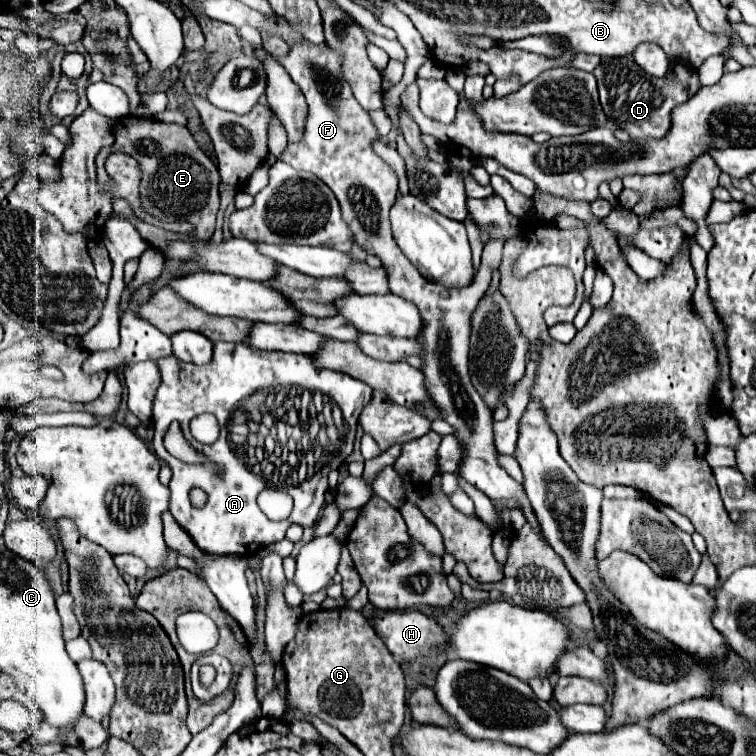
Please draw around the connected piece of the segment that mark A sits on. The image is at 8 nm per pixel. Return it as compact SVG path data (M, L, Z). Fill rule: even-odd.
M216 342L212 364L204 368L196 364L184 364L176 356L160 358L156 360L156 364L158 364L162 382L154 396L154 412L152 412L154 442L152 444L154 444L156 456L168 462L168 466L172 468L170 512L178 520L178 524L192 536L198 548L208 554L252 556L260 546L282 540L290 524L312 528L318 522L320 510L324 506L324 494L328 490L328 472L336 470L352 452L358 416L366 406L366 384L340 372L318 370L312 366L310 356L304 356L304 354L256 352L246 344L236 344L236 342ZM274 388L304 388L306 392L320 392L322 396L328 396L328 400L332 400L340 408L344 416L344 424L348 426L348 432L344 434L344 444L340 444L340 452L330 452L326 456L324 466L320 466L306 482L294 484L294 482L286 482L286 478L282 480L280 464L274 462L274 450L266 450L264 442L266 442L268 430L262 428L260 406L264 406L268 396L254 396L254 394L260 394L260 392L270 394ZM204 412L214 414L220 426L220 436L214 444L202 444L194 440L188 428L190 420ZM174 420L180 424L188 442L196 450L204 452L216 464L210 464L206 468L190 466L166 452L162 438ZM212 466L220 466L224 470L224 476L216 478ZM282 484L288 484L288 486L282 486ZM194 486L202 488L208 494L208 502L202 510L196 510L190 504L188 492ZM266 486L284 490L292 496L294 510L290 518L272 522L268 516L260 512L256 498Z

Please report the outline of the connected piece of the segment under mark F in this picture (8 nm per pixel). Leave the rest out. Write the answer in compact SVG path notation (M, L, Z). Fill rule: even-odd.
M308 40L292 44L286 58L286 72L300 86L308 102L308 120L304 140L300 144L288 144L282 160L294 166L296 170L310 170L324 184L330 186L342 208L342 220L348 224L352 238L368 254L374 254L382 260L382 266L388 274L388 288L392 294L416 304L422 330L418 342L422 346L422 374L424 386L428 390L434 406L440 406L442 418L454 428L454 436L462 446L460 476L482 490L490 500L512 498L524 500L524 516L530 524L536 524L532 508L528 508L528 498L520 486L508 476L508 472L498 464L498 452L494 446L492 432L492 410L476 392L468 374L468 348L470 348L470 330L472 330L472 312L476 310L480 298L484 296L490 284L492 268L498 268L504 240L488 240L484 250L486 258L478 270L476 282L464 288L446 288L438 282L426 280L418 268L406 260L404 252L392 238L388 212L398 194L398 176L396 172L374 152L374 142L380 138L370 114L360 108L352 96L350 84L342 74L342 56L338 50L330 48L326 42L312 44Z

